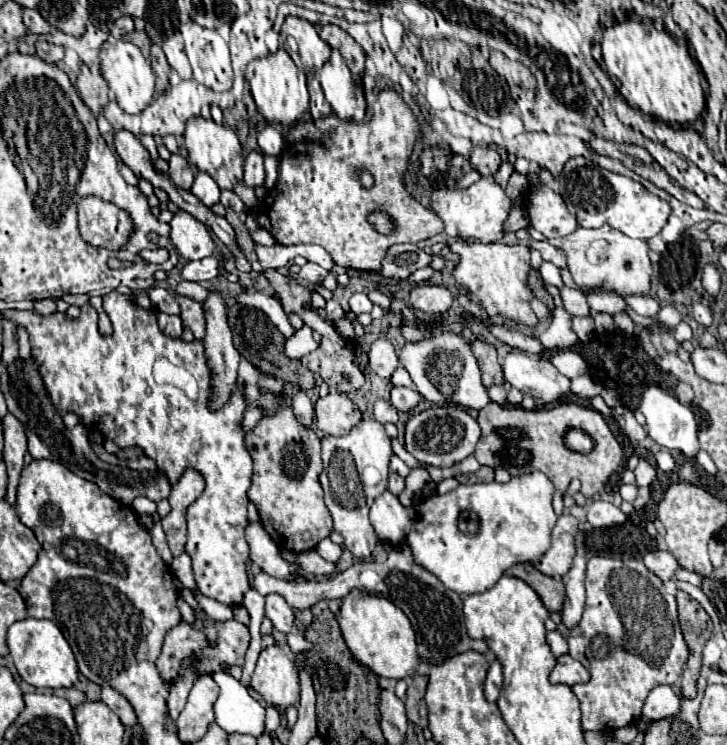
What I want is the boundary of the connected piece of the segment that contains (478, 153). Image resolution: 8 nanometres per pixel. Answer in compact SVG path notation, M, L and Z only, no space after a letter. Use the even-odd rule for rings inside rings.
M472 146L470 150L470 162L472 166L482 174L482 176L492 176L500 164L502 164L502 158L496 150L492 148L484 148L484 146Z

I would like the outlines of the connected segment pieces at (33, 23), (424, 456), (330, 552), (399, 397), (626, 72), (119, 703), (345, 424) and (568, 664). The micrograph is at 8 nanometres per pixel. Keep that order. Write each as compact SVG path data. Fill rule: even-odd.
M24 10L24 24L30 32L34 34L48 34L50 32L50 24L38 14L38 10Z
M432 406L430 410L424 410L410 418L406 424L406 450L420 462L436 468L450 468L458 464L460 460L468 458L480 438L480 426L476 418L472 418L468 412L460 410L456 406Z
M330 538L322 540L318 546L316 546L316 552L324 558L324 560L330 560L330 562L336 562L342 554L342 548L338 544L334 544Z
M392 388L392 398L390 402L402 410L402 412L408 412L412 410L418 402L420 402L420 394L414 390L414 388Z
M638 20L618 22L604 30L602 56L608 76L616 82L618 92L632 108L652 114L664 122L694 124L702 116L706 102L702 90L702 74L684 46L678 46L668 32L648 28Z
M102 686L102 702L106 706L110 706L110 710L114 710L114 714L118 714L118 718L122 720L124 726L136 724L136 712L134 712L132 704L112 686Z
M334 390L326 398L318 398L314 408L316 426L330 436L344 436L362 420L358 406L346 394Z
M564 654L558 658L552 674L550 674L552 684L566 684L566 686L574 686L574 684L584 684L590 680L590 672L572 656Z

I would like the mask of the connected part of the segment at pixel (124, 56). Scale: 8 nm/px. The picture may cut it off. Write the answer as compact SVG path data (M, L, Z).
M108 40L102 44L100 60L102 76L114 92L114 98L120 104L120 108L128 114L140 114L142 110L146 110L146 106L150 106L150 102L154 100L154 74L150 62L142 56L140 48L124 40Z

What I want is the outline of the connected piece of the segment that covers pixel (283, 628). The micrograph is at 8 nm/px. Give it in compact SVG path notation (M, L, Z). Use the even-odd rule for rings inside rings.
M278 594L266 596L266 616L272 620L274 628L280 632L290 632L294 626L294 610L286 604L286 600Z

